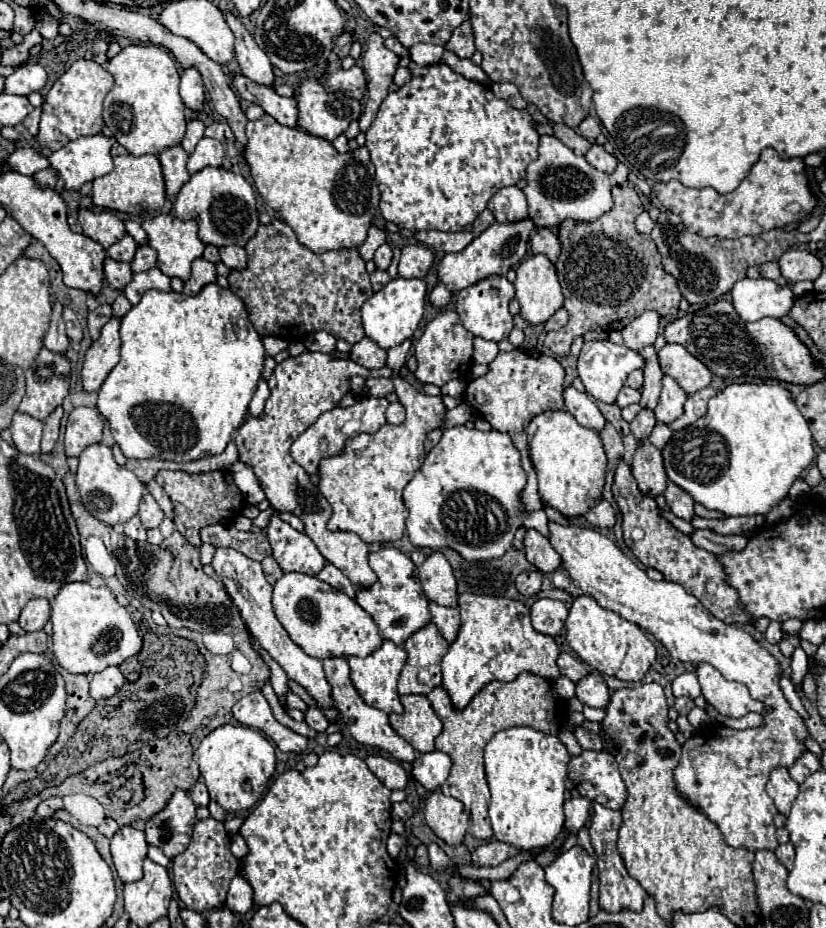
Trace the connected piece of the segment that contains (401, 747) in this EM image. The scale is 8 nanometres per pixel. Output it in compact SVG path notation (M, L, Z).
M335 657L335 659L325 659L323 661L325 665L325 677L329 681L329 685L333 687L333 699L335 699L335 705L337 709L341 711L341 721L347 725L349 733L363 745L371 745L371 747L377 747L377 749L383 749L383 751L389 751L395 759L399 761L413 761L415 759L415 751L413 747L401 739L389 725L389 717L381 711L381 709L375 709L375 707L369 707L361 695L357 693L357 689L353 687L351 683L351 677L349 677L349 665L347 665L347 659L345 657Z

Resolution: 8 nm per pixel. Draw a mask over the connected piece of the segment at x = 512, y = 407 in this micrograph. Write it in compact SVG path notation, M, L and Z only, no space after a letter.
M515 349L509 353L499 351L495 361L489 365L487 375L473 379L465 389L465 401L475 409L479 409L479 415L487 419L493 429L511 433L513 443L521 453L521 467L527 473L527 485L521 493L527 511L543 509L543 501L537 493L537 475L529 457L525 427L535 415L543 411L563 409L563 379L565 379L565 371L553 357L539 355L537 359L533 359L529 353Z

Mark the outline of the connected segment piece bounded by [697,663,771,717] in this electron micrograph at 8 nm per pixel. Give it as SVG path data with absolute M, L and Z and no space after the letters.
M699 663L697 665L697 677L699 677L699 683L701 683L703 697L721 715L743 717L749 711L765 715L771 709L763 701L753 699L749 689L743 683L725 681L723 675L713 665L709 665L709 663Z

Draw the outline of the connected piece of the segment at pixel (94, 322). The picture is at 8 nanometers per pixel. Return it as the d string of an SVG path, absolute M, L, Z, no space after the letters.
M99 305L95 311L89 313L89 317L87 317L87 329L89 329L93 341L97 341L97 337L101 335L101 327L109 319L111 319L111 307L109 305Z

